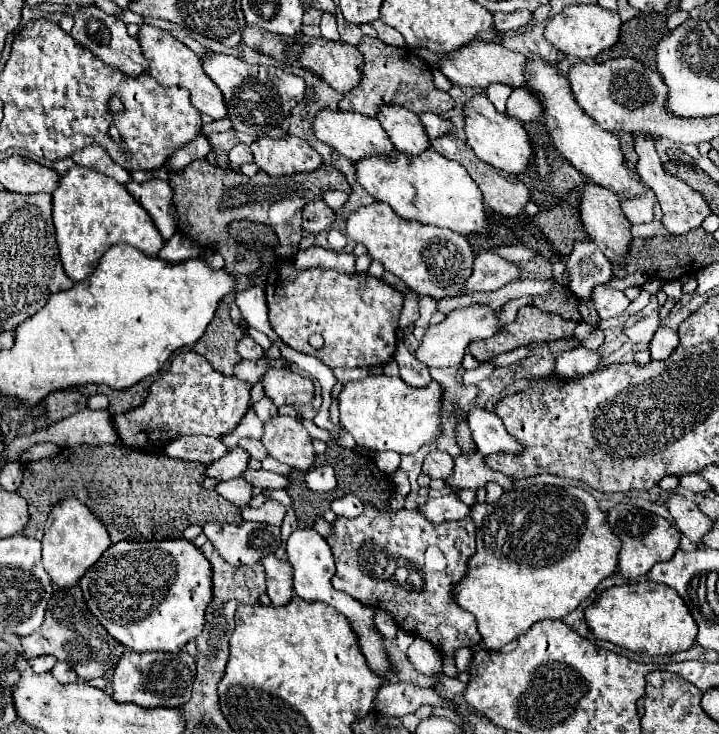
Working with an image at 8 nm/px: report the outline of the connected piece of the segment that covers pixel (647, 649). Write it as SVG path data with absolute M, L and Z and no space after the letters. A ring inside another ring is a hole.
M649 580L607 588L593 604L585 608L585 620L597 638L647 656L689 650L695 644L697 634L697 624L681 596L677 596L673 588L653 584Z

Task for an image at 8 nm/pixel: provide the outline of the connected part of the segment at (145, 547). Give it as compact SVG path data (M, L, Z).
M121 540L117 544L111 544L103 556L83 574L83 578L79 580L79 588L83 590L83 598L89 606L89 610L93 612L93 616L101 622L101 626L109 632L109 636L113 636L119 644L123 644L125 648L133 650L133 652L153 652L153 650L159 650L159 652L179 652L189 640L193 640L201 630L203 630L203 624L205 624L205 610L211 602L211 566L209 562L205 560L205 556L201 554L201 550L197 550L189 540L163 540L163 542L129 542L129 540Z

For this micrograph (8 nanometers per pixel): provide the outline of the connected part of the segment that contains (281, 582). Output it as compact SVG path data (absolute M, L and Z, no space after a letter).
M267 556L261 560L267 578L267 594L273 606L283 606L293 598L293 568L287 558Z

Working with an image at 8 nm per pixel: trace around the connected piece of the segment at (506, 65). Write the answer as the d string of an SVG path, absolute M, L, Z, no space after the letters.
M475 42L475 44L467 44L459 50L453 50L449 54L433 54L431 50L423 50L423 58L427 62L433 62L435 58L441 60L439 70L453 82L459 86L473 86L473 88L487 88L493 82L501 82L507 84L511 88L519 88L525 86L527 76L525 76L525 64L527 58L523 54L511 52L501 44L491 44L491 42Z

